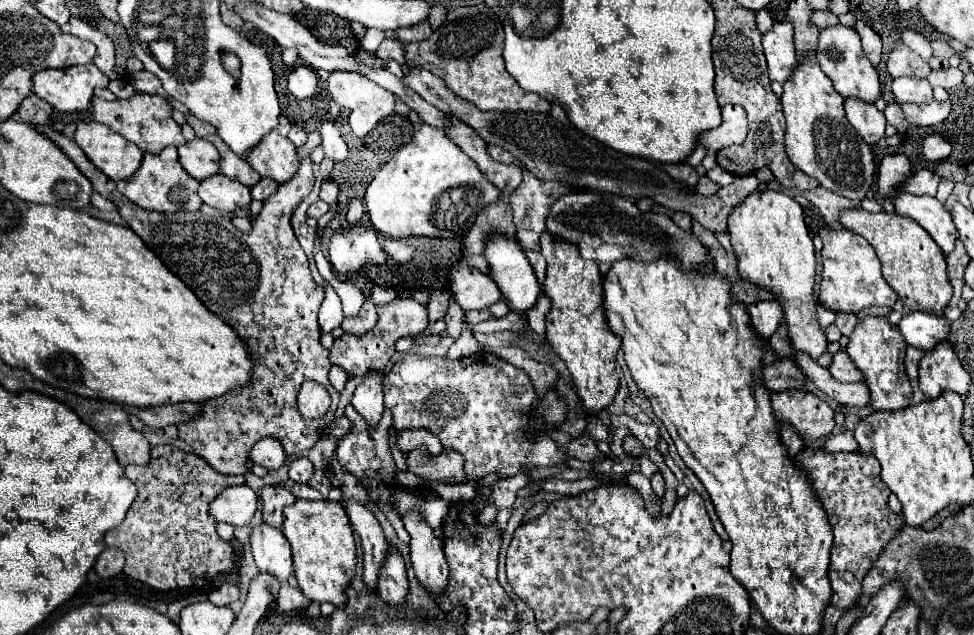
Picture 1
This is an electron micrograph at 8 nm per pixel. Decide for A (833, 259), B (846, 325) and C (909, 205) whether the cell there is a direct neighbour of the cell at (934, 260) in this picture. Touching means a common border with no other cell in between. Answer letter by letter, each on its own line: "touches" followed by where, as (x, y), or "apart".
A: touches (876, 257)
B: apart
C: touches (924, 231)

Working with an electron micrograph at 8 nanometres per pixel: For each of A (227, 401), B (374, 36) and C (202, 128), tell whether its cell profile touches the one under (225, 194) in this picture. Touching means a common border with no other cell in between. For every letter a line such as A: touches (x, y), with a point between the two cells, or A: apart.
A: touches (222, 214)
B: apart
C: apart

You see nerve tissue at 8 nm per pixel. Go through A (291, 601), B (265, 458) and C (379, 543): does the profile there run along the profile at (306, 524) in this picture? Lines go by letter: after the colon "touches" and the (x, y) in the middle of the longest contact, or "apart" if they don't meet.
A: touches (303, 593)
B: apart
C: touches (347, 516)

